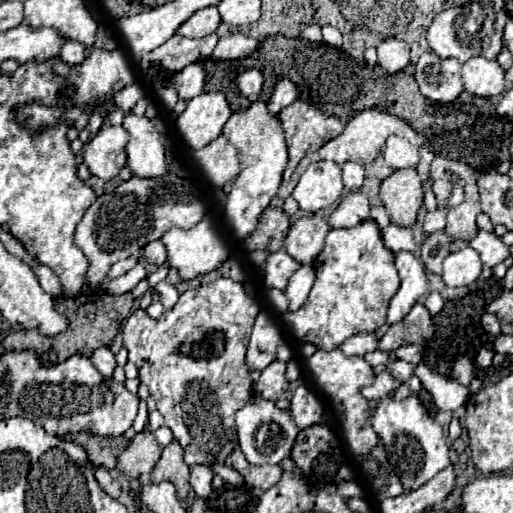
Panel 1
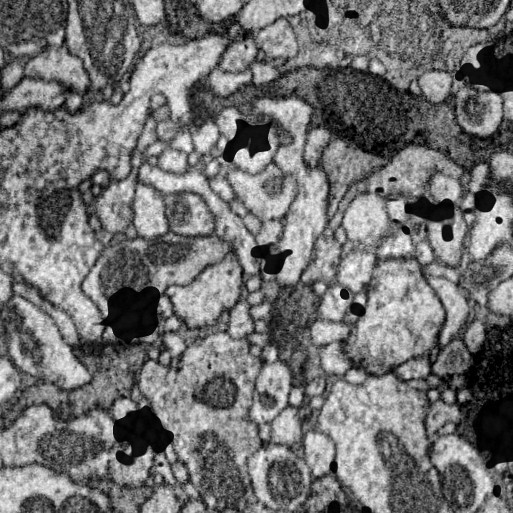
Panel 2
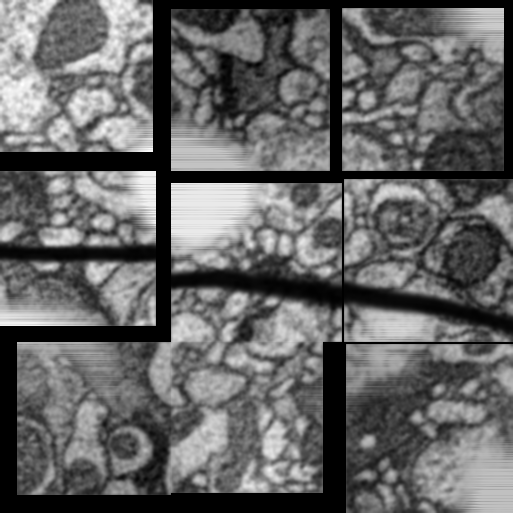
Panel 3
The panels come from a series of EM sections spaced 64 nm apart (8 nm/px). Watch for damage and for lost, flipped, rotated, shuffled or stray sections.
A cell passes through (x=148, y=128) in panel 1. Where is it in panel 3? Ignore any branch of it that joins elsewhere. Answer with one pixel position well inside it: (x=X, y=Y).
(x=119, y=132)

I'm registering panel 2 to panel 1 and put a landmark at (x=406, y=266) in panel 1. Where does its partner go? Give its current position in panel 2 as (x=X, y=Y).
(x=449, y=297)

